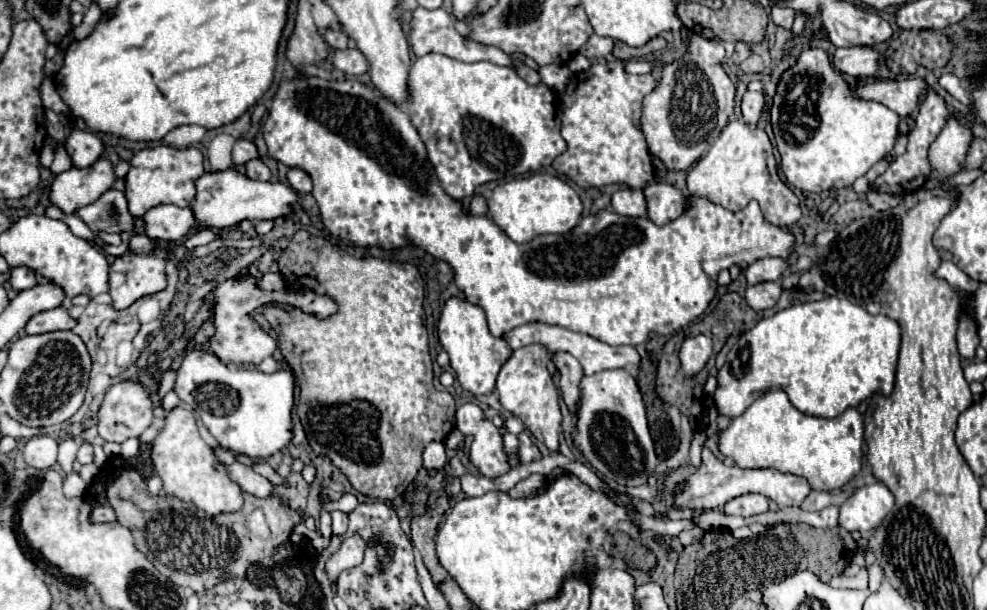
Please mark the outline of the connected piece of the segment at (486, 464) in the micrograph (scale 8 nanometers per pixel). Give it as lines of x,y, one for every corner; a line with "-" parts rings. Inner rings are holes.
484,420
480,430
474,434
470,462
486,478
500,478
512,470
510,456
504,450
504,440
490,420

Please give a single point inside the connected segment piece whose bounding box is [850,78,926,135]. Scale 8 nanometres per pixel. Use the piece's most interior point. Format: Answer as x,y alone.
901,96

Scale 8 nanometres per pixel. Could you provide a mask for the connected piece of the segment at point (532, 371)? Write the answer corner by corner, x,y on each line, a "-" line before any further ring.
530,344
514,350
514,354
508,358
508,362
502,366
498,374
496,392
498,392
500,404
516,418
520,418
536,440
544,442
548,450
558,450
558,436
560,436
560,424
562,424
558,390
546,370
546,364
542,362
542,354
544,354
542,344

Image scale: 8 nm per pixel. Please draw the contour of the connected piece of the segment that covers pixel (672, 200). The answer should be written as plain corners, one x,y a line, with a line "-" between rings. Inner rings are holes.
650,184
644,190
648,200
648,218
654,224
668,224
688,208
688,196
670,184

